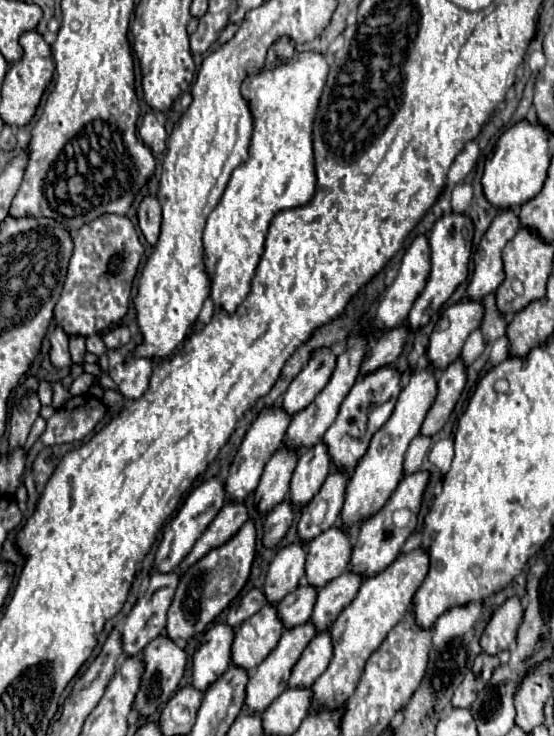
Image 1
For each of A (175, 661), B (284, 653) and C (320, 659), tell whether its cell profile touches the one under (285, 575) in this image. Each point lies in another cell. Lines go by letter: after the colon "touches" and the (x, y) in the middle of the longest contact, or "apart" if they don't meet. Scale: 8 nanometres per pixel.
A: apart
B: apart
C: apart

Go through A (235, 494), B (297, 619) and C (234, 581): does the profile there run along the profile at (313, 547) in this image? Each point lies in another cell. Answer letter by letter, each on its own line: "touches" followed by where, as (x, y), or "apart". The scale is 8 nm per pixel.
A: apart
B: touches (310, 585)
C: apart

